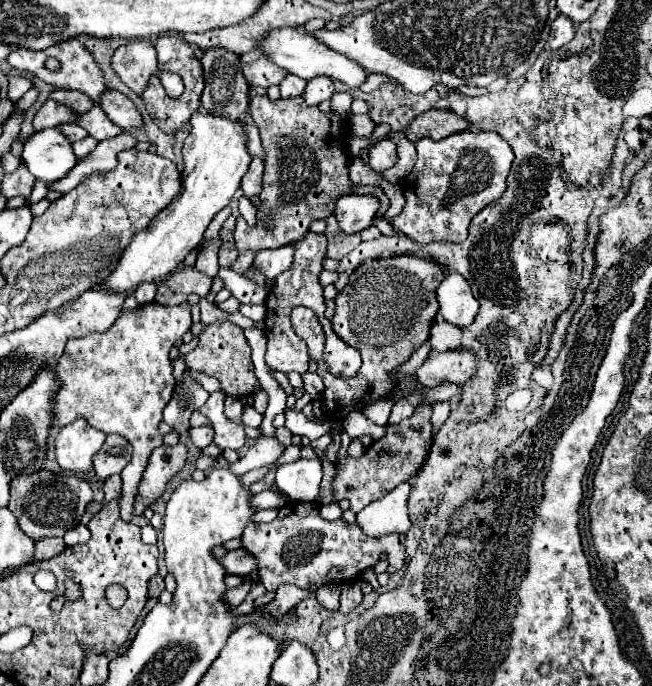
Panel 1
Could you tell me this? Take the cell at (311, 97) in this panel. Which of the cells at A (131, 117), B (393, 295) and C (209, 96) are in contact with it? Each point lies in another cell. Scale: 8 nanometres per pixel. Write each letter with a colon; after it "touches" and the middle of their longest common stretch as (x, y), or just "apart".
A: apart
B: apart
C: apart

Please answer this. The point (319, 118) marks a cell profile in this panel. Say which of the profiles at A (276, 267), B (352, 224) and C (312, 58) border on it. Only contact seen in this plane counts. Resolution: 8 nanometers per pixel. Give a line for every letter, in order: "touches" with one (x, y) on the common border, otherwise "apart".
A: touches (274, 248)
B: touches (337, 200)
C: apart

